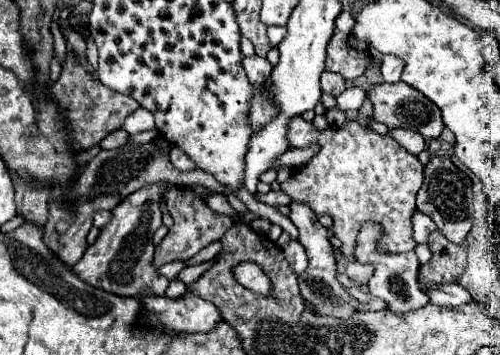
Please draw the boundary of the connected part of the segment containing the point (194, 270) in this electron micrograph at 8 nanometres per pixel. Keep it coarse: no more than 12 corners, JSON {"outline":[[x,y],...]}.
{"outline":[[214,261],[198,267],[184,267],[178,279],[186,285],[194,283]]}

